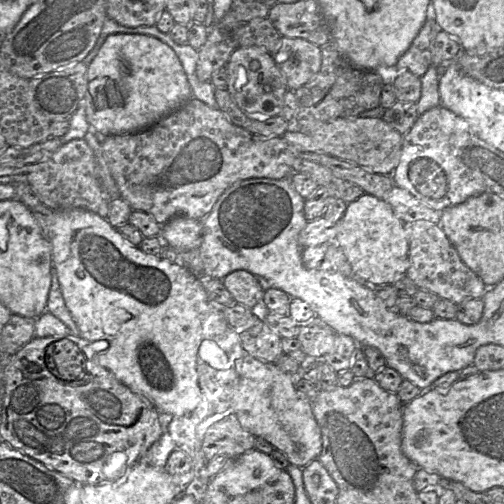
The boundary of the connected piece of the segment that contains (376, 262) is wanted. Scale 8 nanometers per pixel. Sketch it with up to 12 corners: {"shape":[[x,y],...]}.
{"shape":[[388,201],[350,203],[339,245],[354,277],[409,268],[407,226]]}

